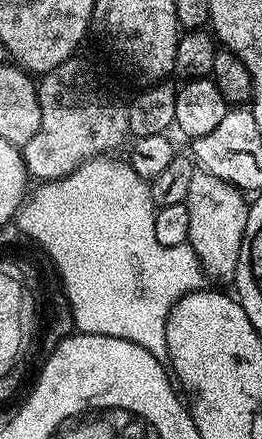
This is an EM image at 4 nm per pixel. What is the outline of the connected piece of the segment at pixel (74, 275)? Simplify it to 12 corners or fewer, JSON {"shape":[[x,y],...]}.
{"shape":[[88,159],[18,209],[83,335],[166,359],[203,290],[156,241],[150,185]]}

